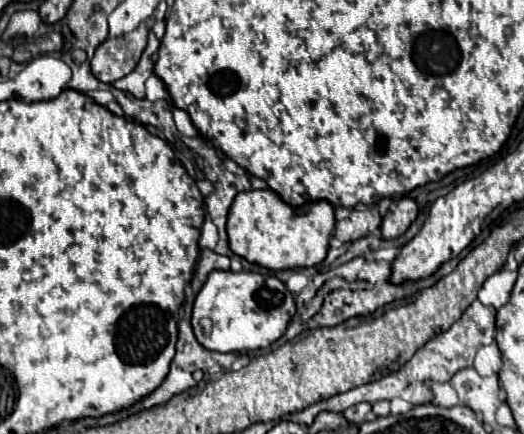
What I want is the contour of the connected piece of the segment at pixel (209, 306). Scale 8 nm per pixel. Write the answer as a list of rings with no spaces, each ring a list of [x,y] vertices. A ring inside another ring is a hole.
[[[212,271],[194,299],[192,327],[202,347],[218,353],[240,353],[270,347],[286,331],[294,315],[294,297],[286,285],[276,277],[264,277],[252,271]],[[202,321],[210,321],[210,331],[202,327]]]

